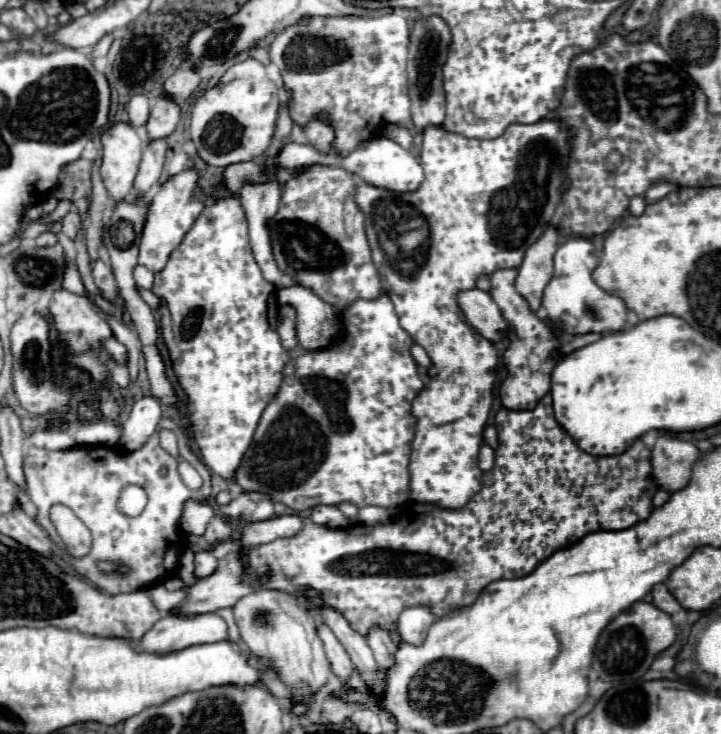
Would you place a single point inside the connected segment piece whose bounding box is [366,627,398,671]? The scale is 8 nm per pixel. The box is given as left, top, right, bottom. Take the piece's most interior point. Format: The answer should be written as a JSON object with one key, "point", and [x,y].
{"point":[380,641]}

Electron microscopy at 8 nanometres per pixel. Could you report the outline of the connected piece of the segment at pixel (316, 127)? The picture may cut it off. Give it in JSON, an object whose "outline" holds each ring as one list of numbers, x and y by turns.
{"outline":[[312,121,308,127,304,127,304,135,310,145,314,145,324,153,330,153,334,131,326,121]]}

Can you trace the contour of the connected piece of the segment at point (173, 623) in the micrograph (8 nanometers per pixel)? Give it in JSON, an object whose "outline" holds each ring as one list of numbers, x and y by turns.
{"outline":[[218,613,178,617,164,615,138,641,142,651,180,651,198,643,216,643,226,639,226,623]]}

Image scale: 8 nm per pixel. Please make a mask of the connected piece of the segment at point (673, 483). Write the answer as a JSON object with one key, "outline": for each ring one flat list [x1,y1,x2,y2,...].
{"outline":[[662,435,652,449,652,479,668,493,680,491,688,485,692,465,698,459,700,451,696,445]]}

